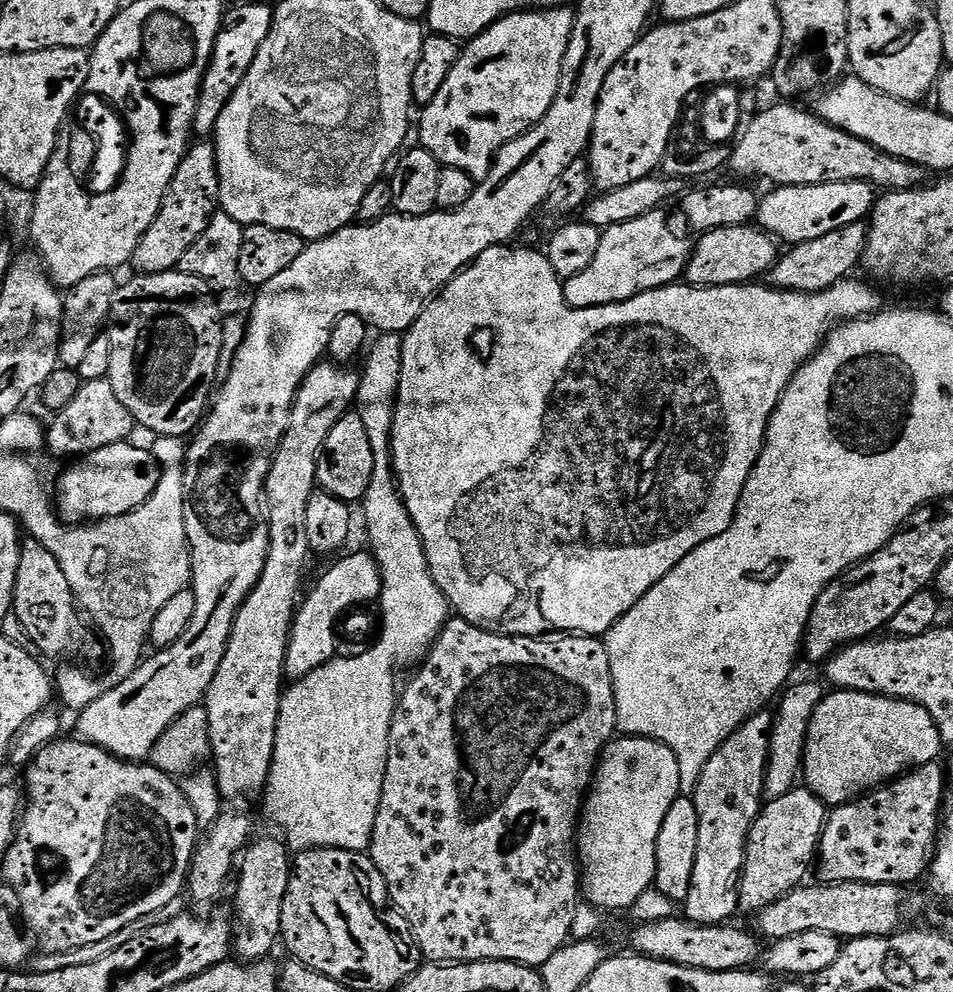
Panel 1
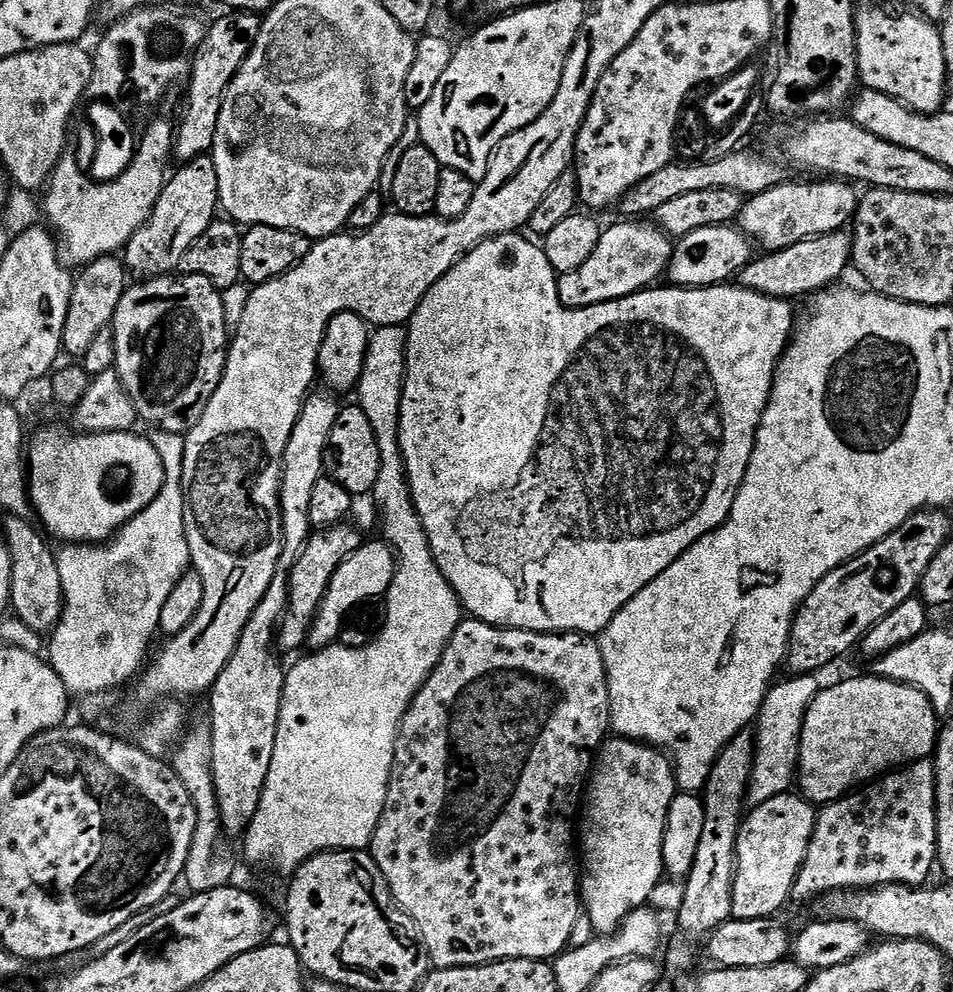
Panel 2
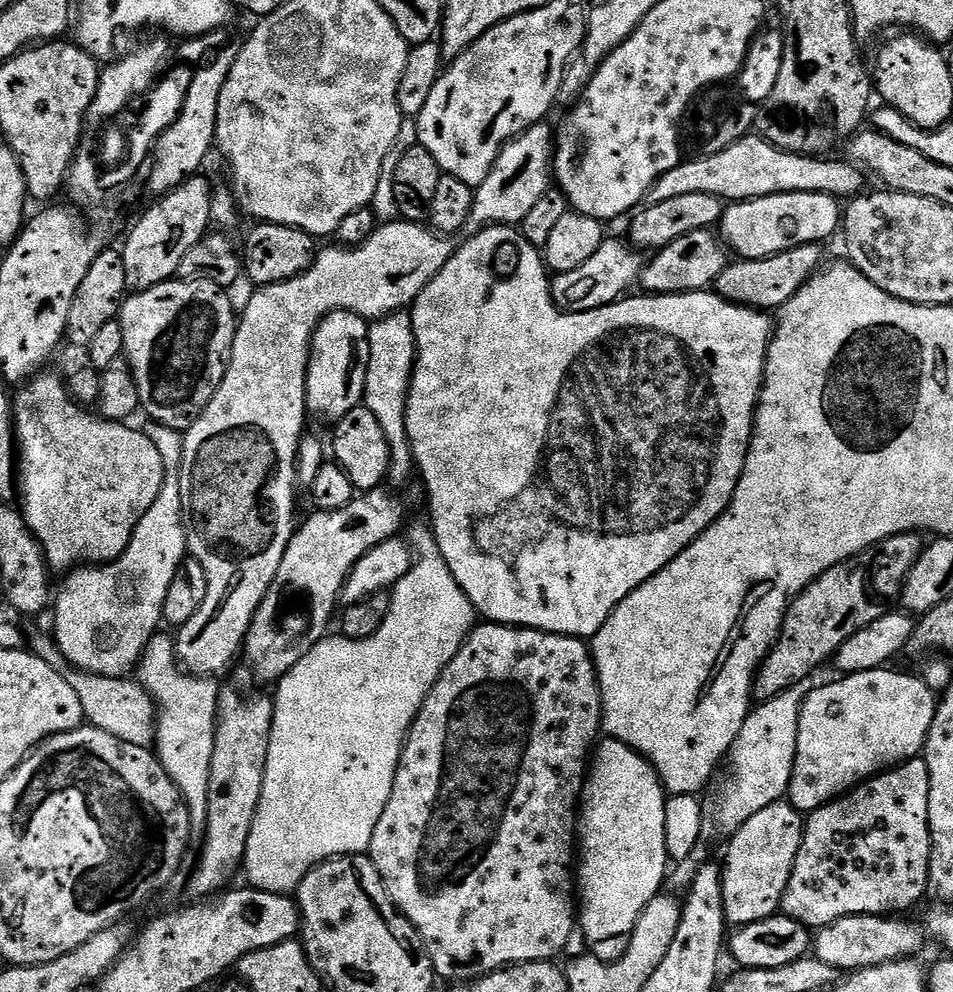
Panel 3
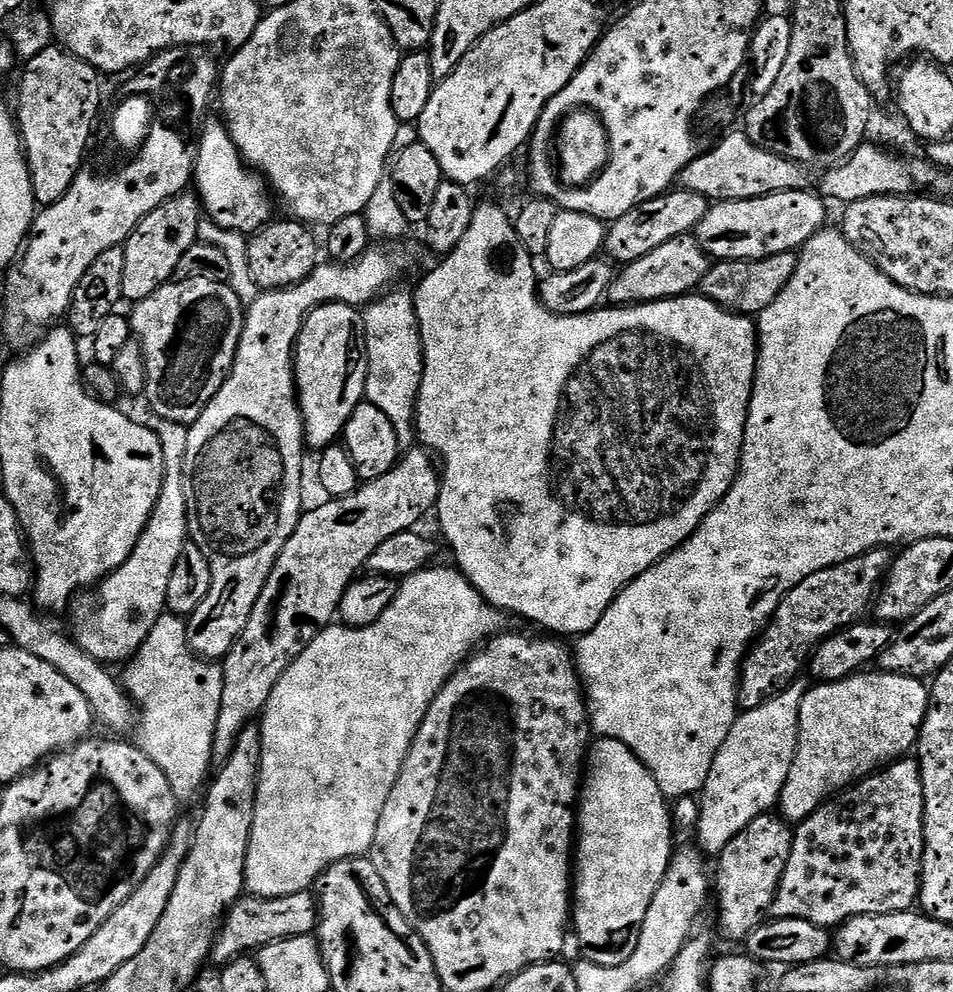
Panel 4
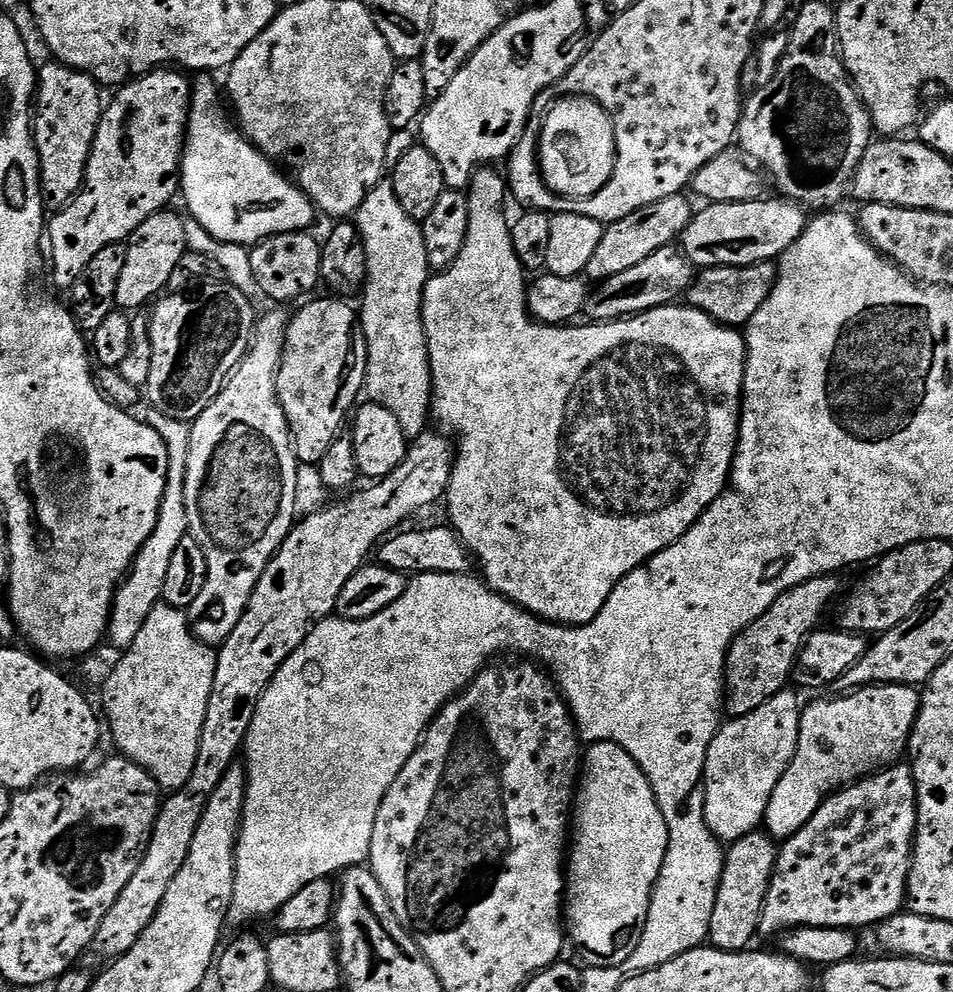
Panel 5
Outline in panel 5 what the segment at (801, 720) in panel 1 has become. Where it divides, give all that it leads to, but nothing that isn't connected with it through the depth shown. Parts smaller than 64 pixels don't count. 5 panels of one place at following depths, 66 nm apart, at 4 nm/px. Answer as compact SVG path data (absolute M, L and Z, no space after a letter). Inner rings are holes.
M785 690L762 702L758 710L750 710L750 714L733 716L721 723L714 742L708 747L702 781L702 820L712 835L719 836L721 841L740 840L763 825L766 806L770 806L770 794L774 794L778 778L786 774L786 766L790 766L794 758L801 711L799 698L792 690Z

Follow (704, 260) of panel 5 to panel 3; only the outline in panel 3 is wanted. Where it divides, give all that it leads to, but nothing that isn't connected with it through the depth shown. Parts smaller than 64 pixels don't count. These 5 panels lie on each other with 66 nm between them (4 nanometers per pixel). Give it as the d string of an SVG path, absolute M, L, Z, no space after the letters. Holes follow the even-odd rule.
M791 192L790 194L774 194L766 198L753 200L737 200L729 203L724 209L724 216L718 225L718 236L725 249L731 250L742 260L757 260L774 254L782 254L791 248L801 248L803 244L820 244L832 235L837 235L842 224L842 204L835 196L818 194L817 192Z

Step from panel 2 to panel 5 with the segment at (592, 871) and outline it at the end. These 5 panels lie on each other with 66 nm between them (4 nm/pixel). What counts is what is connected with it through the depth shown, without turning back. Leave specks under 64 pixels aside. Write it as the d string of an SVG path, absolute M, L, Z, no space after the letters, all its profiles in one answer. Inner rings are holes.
M597 740L589 743L582 756L582 771L578 781L578 791L574 796L574 831L570 836L570 855L566 860L566 932L571 943L573 940L584 951L584 960L588 966L592 968L618 968L622 962L626 962L626 958L630 958L630 954L634 954L634 950L644 933L646 918L652 901L652 891L656 885L658 874L662 870L662 862L666 858L669 831L669 817L662 814L662 810L654 798L654 790L650 786L646 774L642 774L638 762L634 762L634 758L630 758L630 754L626 754L626 750L614 742Z

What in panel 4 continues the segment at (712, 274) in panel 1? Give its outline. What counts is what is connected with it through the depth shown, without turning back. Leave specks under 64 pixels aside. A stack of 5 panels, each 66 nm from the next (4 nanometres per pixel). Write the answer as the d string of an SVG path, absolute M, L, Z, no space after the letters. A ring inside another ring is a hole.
M695 235L681 236L679 240L666 242L666 246L658 246L658 250L650 250L646 258L638 258L638 262L623 265L612 277L607 303L612 306L649 304L695 293L702 278L706 278L709 267L710 258L696 241Z

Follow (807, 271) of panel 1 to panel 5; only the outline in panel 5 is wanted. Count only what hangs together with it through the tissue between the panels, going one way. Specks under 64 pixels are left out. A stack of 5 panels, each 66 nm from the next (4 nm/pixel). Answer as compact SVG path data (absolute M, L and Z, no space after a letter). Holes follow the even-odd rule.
M764 260L760 264L751 264L741 268L722 266L721 268L705 268L693 279L692 287L686 293L689 305L702 310L710 318L714 318L719 324L727 324L729 328L739 329L758 314L758 306L770 298L770 294L776 285L777 265L770 260Z

